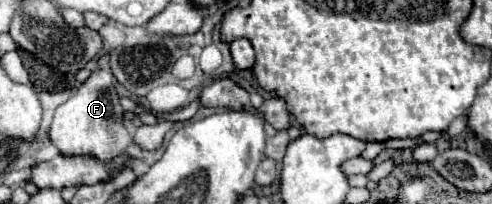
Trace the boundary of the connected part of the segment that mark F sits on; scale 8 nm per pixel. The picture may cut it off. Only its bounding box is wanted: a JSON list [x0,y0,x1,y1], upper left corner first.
[50,57,132,161]

